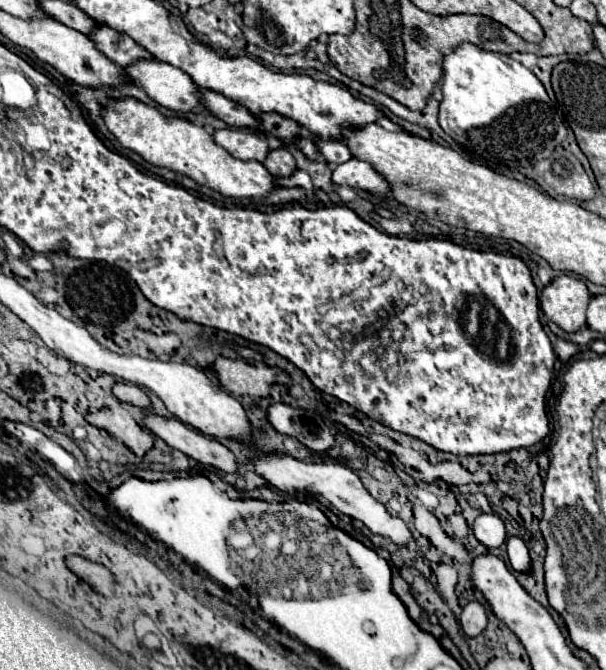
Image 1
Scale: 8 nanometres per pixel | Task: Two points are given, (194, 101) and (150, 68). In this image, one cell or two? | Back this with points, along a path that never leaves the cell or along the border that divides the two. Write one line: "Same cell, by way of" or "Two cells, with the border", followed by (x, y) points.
Same cell, by way of (172, 84)

